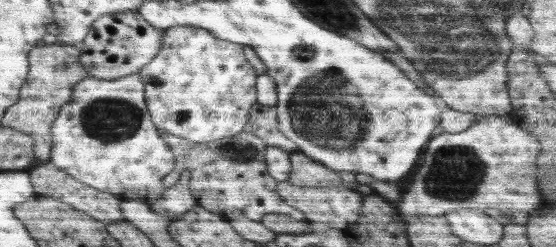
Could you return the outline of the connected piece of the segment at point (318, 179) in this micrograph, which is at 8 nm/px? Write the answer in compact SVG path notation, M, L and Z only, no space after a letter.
M298 151L290 154L290 165L290 177L287 182L296 187L333 188L342 184L338 172L326 169L322 164L311 160Z

